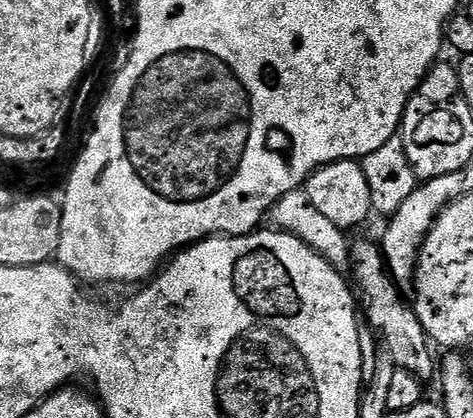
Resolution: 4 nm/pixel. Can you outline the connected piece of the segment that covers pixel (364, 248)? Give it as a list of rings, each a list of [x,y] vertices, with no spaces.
[[[364,240],[357,248],[355,245],[351,249],[350,256],[353,261],[357,260],[356,278],[365,294],[369,296],[367,323],[369,320],[374,327],[384,331],[383,345],[394,354],[397,365],[403,371],[414,374],[422,382],[428,382],[431,376],[433,379],[438,372],[438,356],[436,360],[435,354],[432,353],[434,345],[420,321],[417,309],[413,305],[411,308],[400,297],[401,289],[388,270],[388,261],[384,259],[381,245]]]

